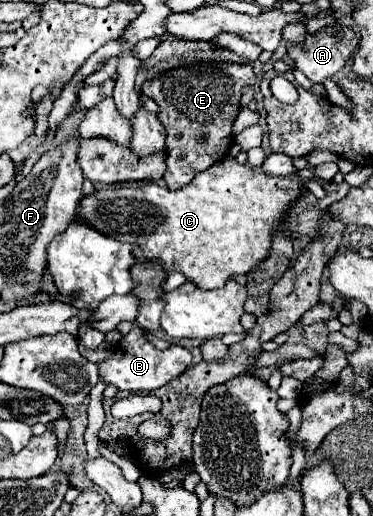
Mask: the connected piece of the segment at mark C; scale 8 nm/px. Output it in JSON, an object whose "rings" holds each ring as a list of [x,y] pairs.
{"rings":[[[225,157],[177,191],[169,191],[157,183],[99,187],[93,197],[81,199],[79,217],[91,223],[97,231],[135,245],[139,261],[159,259],[167,273],[181,271],[187,281],[195,283],[197,287],[217,289],[223,287],[229,277],[247,275],[251,269],[263,263],[263,259],[267,259],[271,253],[271,239],[283,231],[289,211],[303,193],[307,193],[305,185],[295,177],[267,175],[251,169],[249,165],[239,165],[235,157]]]}

